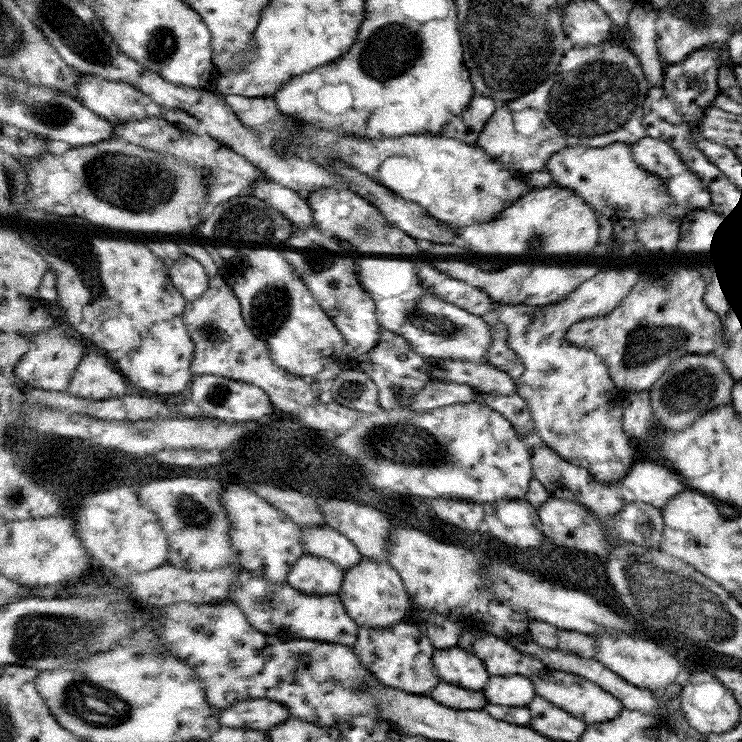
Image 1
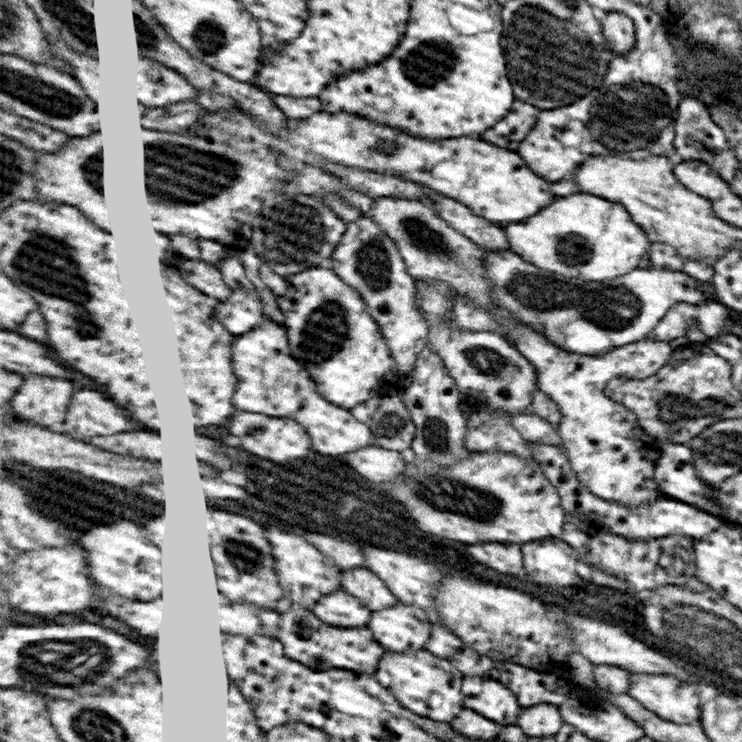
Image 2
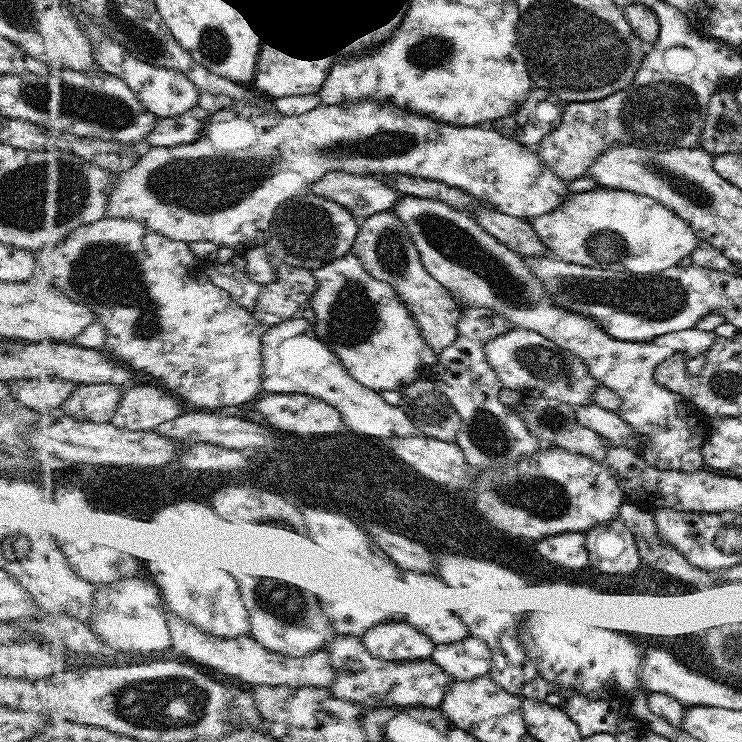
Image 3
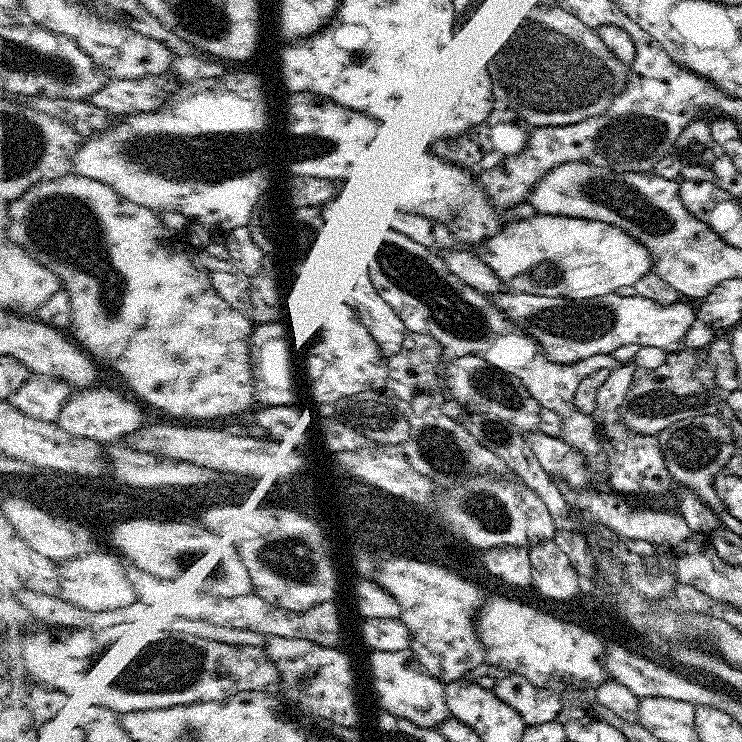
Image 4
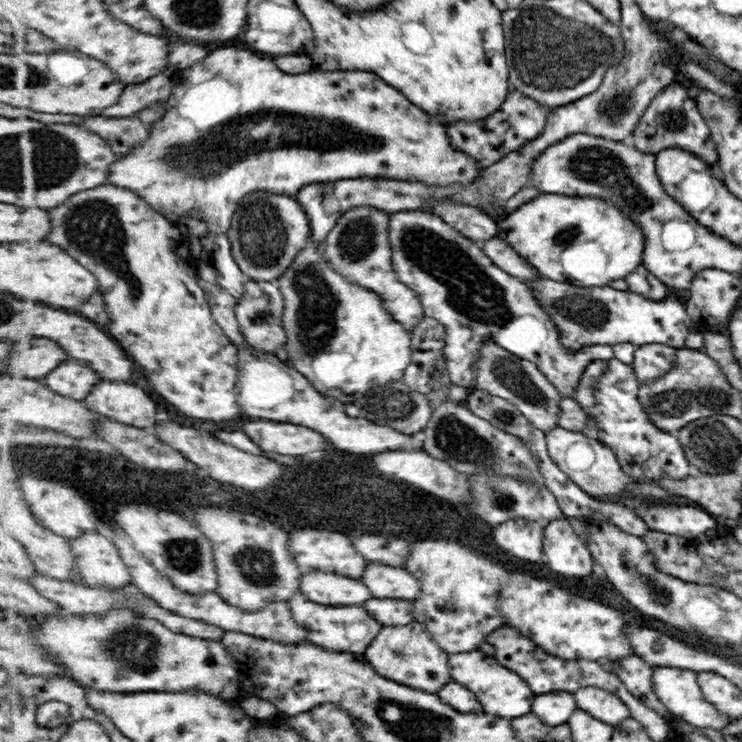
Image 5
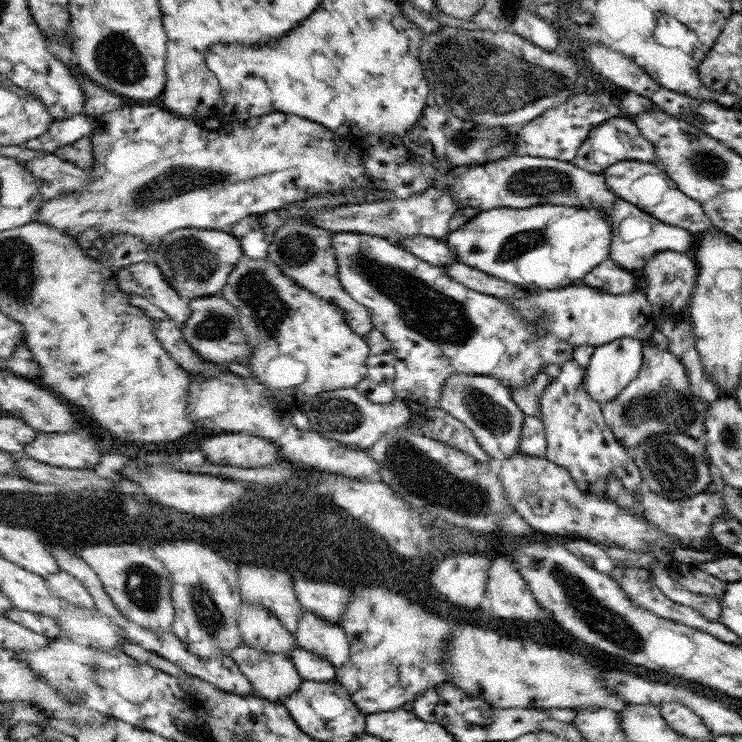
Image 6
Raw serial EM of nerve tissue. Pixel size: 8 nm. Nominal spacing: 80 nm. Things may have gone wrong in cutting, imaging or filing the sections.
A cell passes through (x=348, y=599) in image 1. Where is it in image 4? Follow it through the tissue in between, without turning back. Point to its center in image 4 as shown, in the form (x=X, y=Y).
(x=389, y=635)

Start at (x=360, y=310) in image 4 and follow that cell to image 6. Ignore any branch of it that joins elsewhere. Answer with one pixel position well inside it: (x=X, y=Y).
(x=304, y=251)

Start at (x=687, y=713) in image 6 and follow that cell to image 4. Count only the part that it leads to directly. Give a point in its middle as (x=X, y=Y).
(x=721, y=736)

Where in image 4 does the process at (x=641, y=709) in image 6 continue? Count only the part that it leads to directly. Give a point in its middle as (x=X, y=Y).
(x=672, y=722)

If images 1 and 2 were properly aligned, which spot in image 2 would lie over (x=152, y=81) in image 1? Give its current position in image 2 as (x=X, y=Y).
(x=198, y=75)

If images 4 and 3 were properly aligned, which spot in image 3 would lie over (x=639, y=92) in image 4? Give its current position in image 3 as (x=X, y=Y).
(x=666, y=64)

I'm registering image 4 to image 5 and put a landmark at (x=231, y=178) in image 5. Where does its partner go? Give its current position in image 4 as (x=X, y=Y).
(x=248, y=177)

